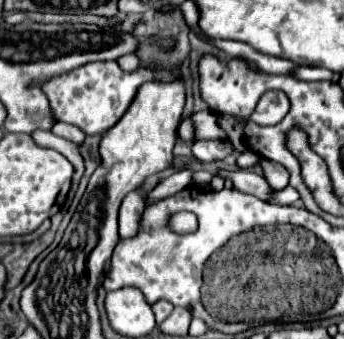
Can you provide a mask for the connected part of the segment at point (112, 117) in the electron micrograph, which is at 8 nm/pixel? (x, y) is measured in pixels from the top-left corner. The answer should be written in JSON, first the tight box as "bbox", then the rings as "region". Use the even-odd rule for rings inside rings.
{"bbox":[41,62,179,134],"region":[[[89,62],[75,70],[69,70],[61,76],[51,76],[47,82],[41,84],[41,90],[45,92],[49,106],[53,110],[53,118],[57,122],[67,122],[77,128],[81,128],[85,134],[103,134],[109,128],[117,124],[117,120],[125,114],[129,104],[133,102],[137,88],[145,80],[173,80],[179,72],[153,72],[153,70],[135,70],[135,72],[123,72],[117,62]]]}

